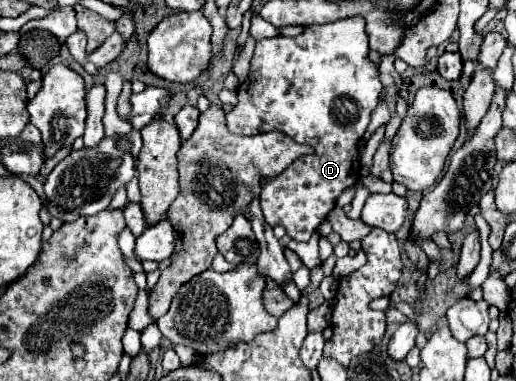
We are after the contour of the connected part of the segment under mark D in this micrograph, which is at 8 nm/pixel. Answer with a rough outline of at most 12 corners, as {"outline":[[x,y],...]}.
{"outline":[[360,16],[256,42],[228,130],[314,154],[260,180],[308,242],[360,178],[382,82]]}

